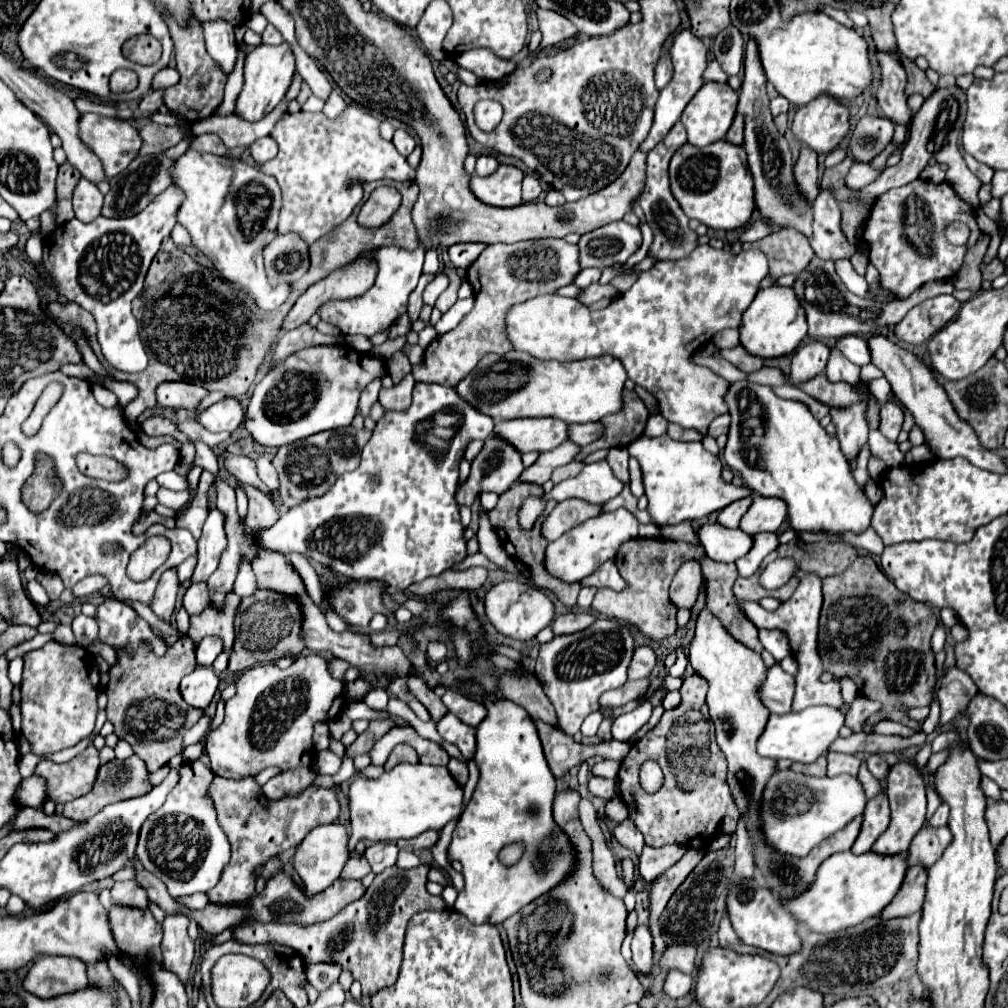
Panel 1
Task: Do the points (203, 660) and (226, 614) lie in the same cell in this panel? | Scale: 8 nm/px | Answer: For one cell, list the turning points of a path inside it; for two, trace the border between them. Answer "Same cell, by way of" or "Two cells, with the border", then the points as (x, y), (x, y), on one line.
Two cells, with the border (196, 648), (200, 645), (200, 642), (205, 637), (218, 636), (218, 638), (221, 638), (221, 643), (223, 643), (223, 651)

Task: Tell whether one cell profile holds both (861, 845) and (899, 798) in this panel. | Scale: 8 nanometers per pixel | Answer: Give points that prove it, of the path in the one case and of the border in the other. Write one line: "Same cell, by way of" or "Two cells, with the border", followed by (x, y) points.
Two cells, with the border (871, 851), (874, 842), (884, 833), (884, 830), (888, 828), (891, 822), (891, 808), (889, 805), (889, 800), (887, 799), (887, 794), (884, 792)

